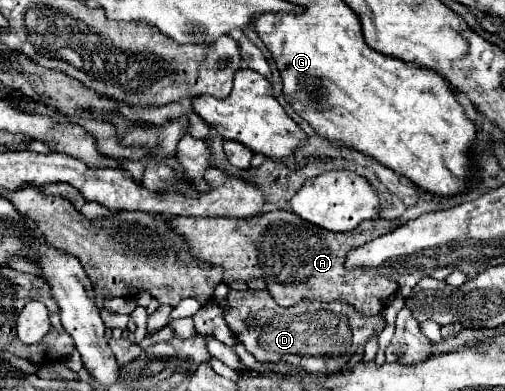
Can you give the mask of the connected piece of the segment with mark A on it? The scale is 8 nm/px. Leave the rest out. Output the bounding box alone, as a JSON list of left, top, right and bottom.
[175,211,399,315]

